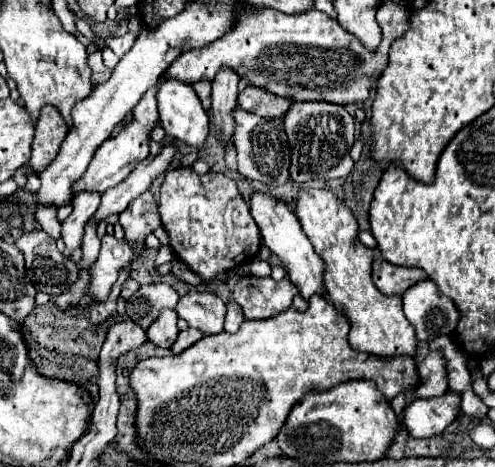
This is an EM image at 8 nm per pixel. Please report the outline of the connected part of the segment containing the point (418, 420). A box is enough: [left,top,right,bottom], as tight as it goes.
[403,391,461,437]

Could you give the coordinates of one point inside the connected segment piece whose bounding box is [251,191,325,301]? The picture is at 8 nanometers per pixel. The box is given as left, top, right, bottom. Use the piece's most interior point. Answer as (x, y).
(281, 231)

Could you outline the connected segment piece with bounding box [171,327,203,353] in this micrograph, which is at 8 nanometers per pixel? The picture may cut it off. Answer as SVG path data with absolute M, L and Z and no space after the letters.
M191 327L185 329L185 331L181 331L179 337L177 337L177 341L175 341L173 347L171 347L171 353L181 353L181 351L185 351L185 349L191 347L193 343L197 343L201 337L203 337L203 333L197 331L197 329L191 329Z

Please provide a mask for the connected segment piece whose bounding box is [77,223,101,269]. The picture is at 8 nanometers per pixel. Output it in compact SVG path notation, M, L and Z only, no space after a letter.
M87 223L85 225L85 237L83 237L83 259L77 263L79 269L85 269L87 265L91 265L97 255L99 255L99 243L101 239L95 233L95 225L97 223Z

